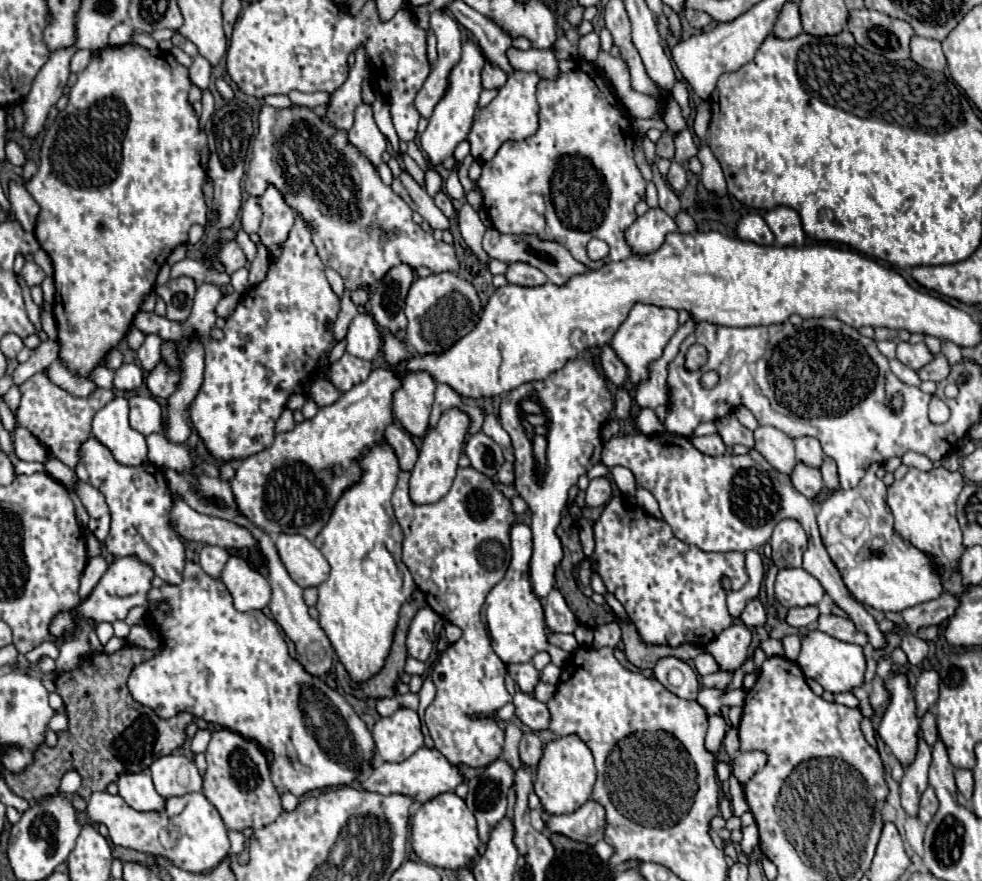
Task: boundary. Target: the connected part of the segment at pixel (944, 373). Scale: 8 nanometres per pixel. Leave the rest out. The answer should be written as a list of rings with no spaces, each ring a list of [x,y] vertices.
[[[940,352],[930,364],[926,364],[922,370],[918,370],[920,380],[932,380],[932,382],[940,382],[944,378],[948,378],[952,364],[948,362],[948,358]]]

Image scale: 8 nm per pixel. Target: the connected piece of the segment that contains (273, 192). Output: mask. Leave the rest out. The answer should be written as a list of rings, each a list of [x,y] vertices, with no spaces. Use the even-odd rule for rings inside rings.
[[[268,184],[266,192],[258,198],[258,204],[264,212],[262,224],[260,224],[260,240],[270,250],[270,256],[280,254],[280,246],[286,240],[292,224],[294,224],[294,210],[282,200],[282,194],[278,188]]]

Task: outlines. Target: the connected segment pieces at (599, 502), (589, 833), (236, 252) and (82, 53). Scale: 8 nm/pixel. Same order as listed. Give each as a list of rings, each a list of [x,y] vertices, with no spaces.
[[[594,478],[586,488],[586,506],[598,508],[604,506],[612,496],[612,486],[608,478]]]
[[[588,800],[572,814],[550,816],[548,822],[550,832],[558,832],[586,844],[596,844],[598,840],[602,840],[604,828],[606,828],[606,810],[596,800]]]
[[[230,240],[224,244],[224,248],[220,252],[220,260],[222,260],[228,276],[246,264],[246,256],[244,256],[244,252],[236,240]]]
[[[78,50],[74,56],[72,56],[72,72],[82,72],[86,66],[88,66],[88,62],[90,62],[90,58],[92,58],[92,50]]]

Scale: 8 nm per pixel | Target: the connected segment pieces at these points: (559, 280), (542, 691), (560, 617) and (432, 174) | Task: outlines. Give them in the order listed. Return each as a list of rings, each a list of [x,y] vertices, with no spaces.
[[[490,228],[490,230],[486,230],[486,234],[484,234],[482,248],[484,248],[484,252],[486,252],[490,258],[502,260],[502,262],[506,262],[506,264],[510,264],[510,262],[526,262],[526,264],[530,264],[530,266],[534,266],[534,268],[540,268],[540,270],[548,276],[548,280],[554,282],[554,284],[566,284],[572,276],[582,274],[582,272],[588,272],[588,268],[586,268],[582,262],[574,260],[572,254],[570,254],[564,246],[560,246],[560,244],[556,244],[556,242],[540,240],[540,238],[536,238],[536,236],[508,236],[508,234],[500,234],[498,230]]]
[[[540,682],[540,684],[534,688],[534,698],[540,700],[540,702],[548,702],[550,696],[554,696],[554,692],[556,692],[556,686],[546,684],[546,682]]]
[[[554,588],[550,592],[550,596],[546,596],[544,600],[544,622],[548,632],[566,632],[572,634],[578,626],[576,616],[572,614],[572,610],[568,608],[568,604],[564,602],[562,594],[558,588]]]
[[[426,170],[426,192],[434,198],[442,190],[442,176],[436,170]]]

